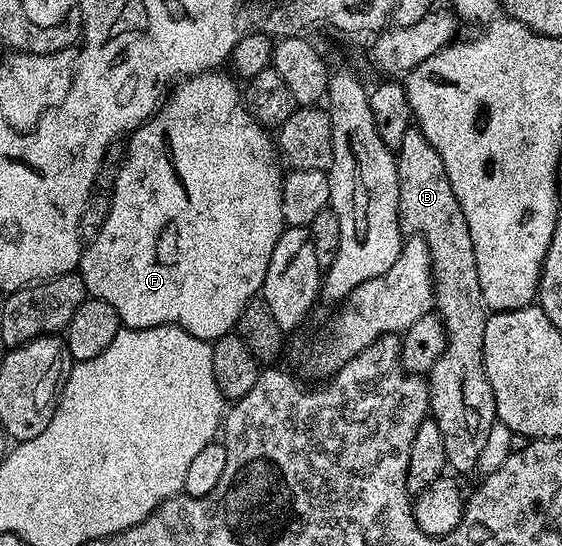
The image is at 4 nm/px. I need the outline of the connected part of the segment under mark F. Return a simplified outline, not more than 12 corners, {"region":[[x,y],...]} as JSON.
{"region":[[221,69],[129,135],[87,295],[208,343],[286,226]]}

